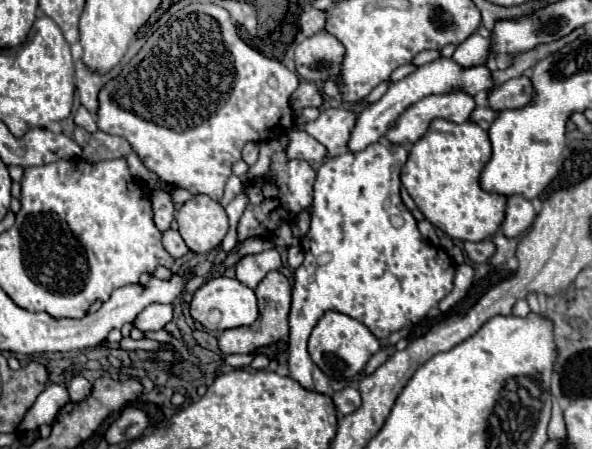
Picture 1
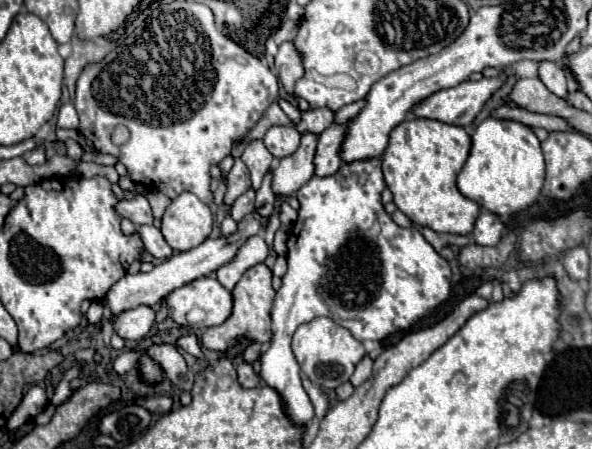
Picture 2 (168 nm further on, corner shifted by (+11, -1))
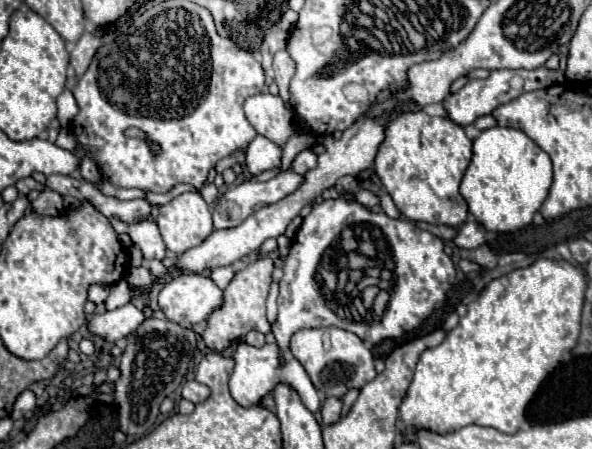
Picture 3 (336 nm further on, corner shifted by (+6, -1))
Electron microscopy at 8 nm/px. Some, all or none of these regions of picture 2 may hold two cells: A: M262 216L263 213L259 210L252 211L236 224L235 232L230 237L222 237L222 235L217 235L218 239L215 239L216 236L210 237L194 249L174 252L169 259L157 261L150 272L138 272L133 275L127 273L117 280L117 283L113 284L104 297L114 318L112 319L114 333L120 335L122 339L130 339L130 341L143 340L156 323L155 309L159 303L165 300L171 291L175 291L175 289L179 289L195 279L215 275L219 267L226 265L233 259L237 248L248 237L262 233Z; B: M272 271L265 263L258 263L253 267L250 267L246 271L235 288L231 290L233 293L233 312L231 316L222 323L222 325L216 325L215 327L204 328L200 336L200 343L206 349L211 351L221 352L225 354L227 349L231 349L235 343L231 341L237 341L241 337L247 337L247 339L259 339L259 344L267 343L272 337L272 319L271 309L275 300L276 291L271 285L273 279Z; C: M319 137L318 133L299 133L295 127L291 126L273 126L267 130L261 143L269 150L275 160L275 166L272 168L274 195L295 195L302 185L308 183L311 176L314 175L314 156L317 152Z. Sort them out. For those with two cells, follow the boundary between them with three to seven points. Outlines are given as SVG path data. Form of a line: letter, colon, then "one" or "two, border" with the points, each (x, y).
A: two, border (154, 309), (147, 304), (140, 304), (124, 310), (113, 317)
B: one
C: two, border (302, 133), (298, 147), (291, 154), (275, 161)

